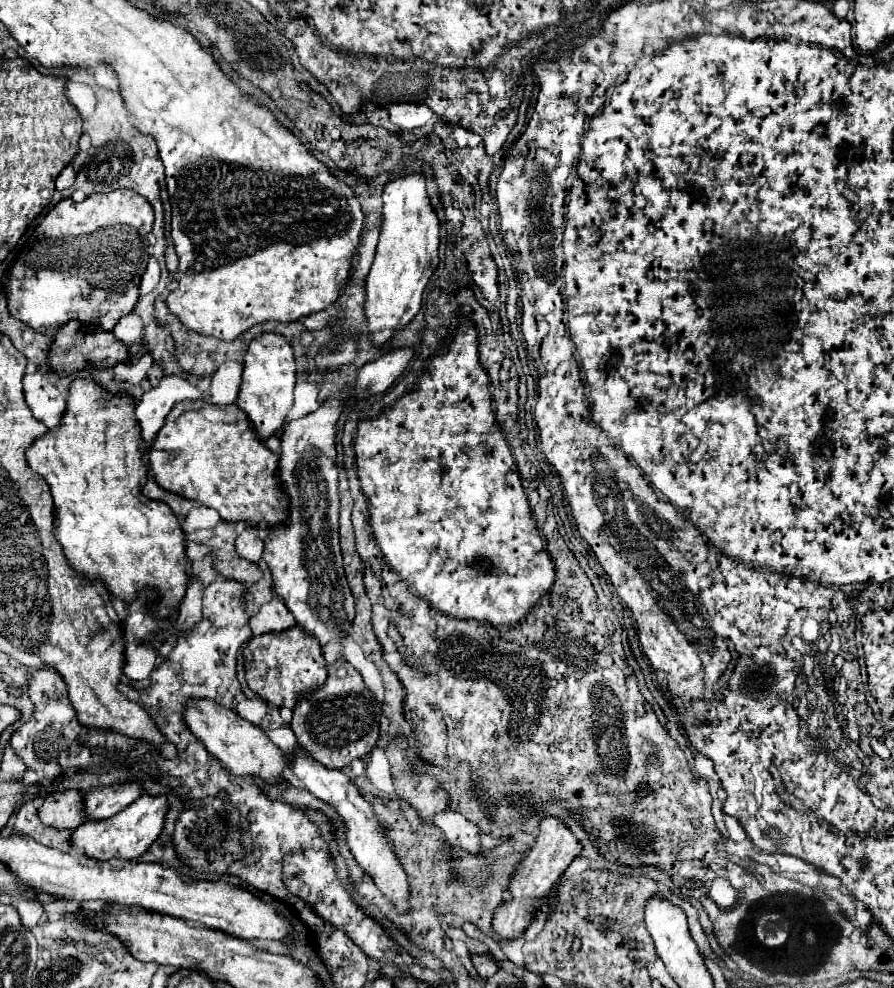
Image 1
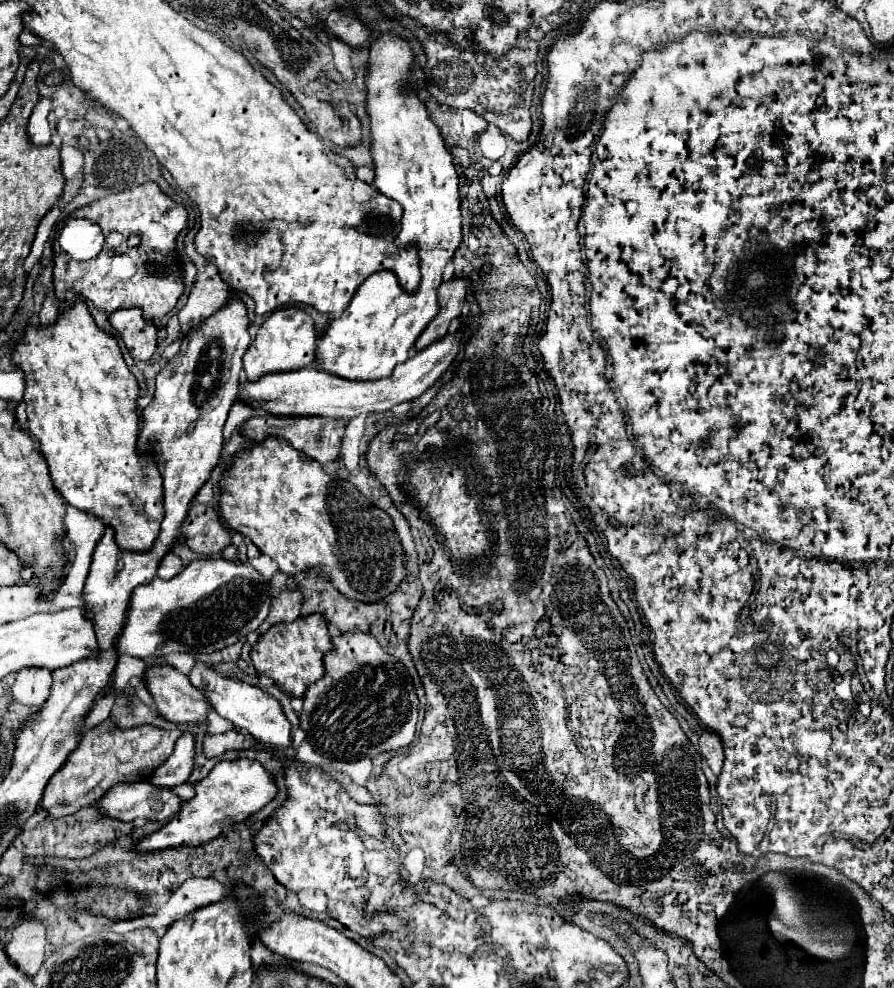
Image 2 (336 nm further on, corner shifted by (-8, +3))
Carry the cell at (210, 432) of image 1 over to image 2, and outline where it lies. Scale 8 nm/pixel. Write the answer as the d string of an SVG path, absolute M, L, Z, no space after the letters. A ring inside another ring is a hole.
M269 436L253 448L239 452L221 488L223 494L219 502L225 522L247 536L261 554L271 556L283 574L295 576L305 570L319 570L343 596L357 602L383 600L407 578L405 550L395 534L391 516L365 500L351 482L331 478L317 460L295 450L281 438Z

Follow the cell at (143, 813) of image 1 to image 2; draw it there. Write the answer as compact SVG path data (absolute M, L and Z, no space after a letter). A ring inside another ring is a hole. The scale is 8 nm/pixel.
M247 758L219 762L215 764L215 768L209 772L205 780L195 784L195 796L181 804L181 810L167 826L139 840L139 850L157 852L165 848L183 846L183 844L199 846L199 844L211 842L223 832L225 826L233 826L247 820L251 814L267 806L275 796L277 796L275 776L267 772L261 762L247 760Z

